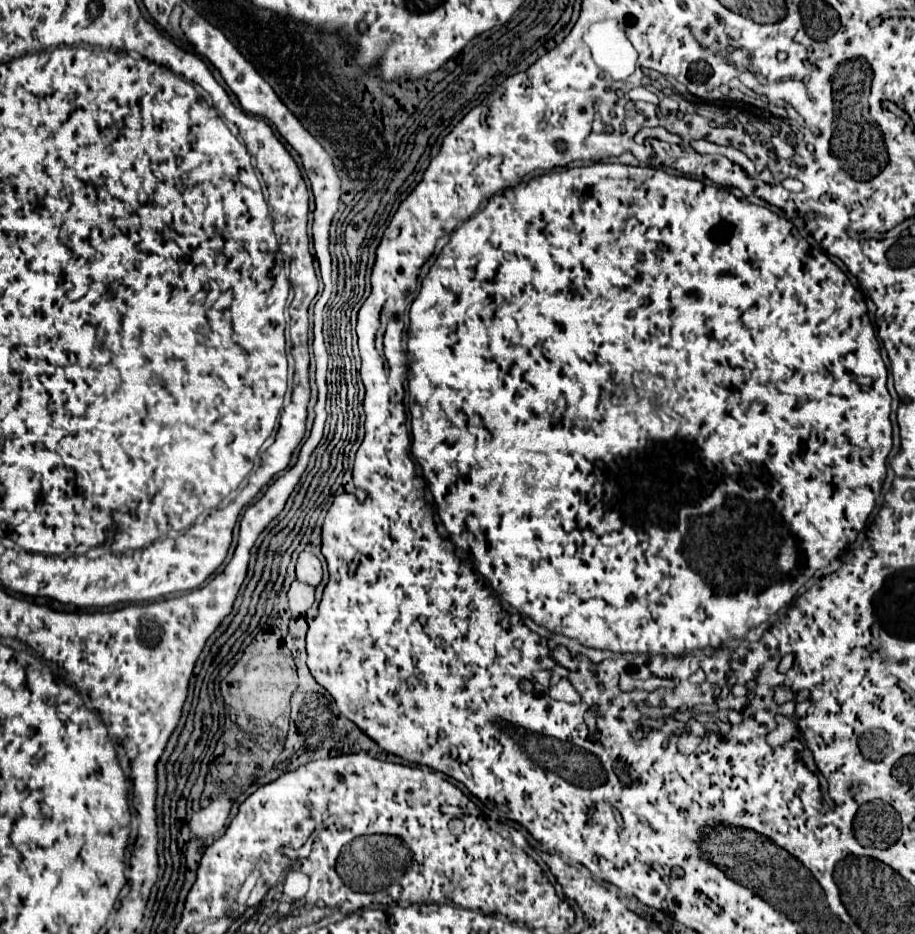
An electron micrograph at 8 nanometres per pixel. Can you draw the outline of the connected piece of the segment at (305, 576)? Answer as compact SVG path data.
M303 550L297 558L295 574L297 574L297 580L301 580L305 584L311 584L311 586L317 586L321 582L321 576L323 576L321 562L311 552Z

